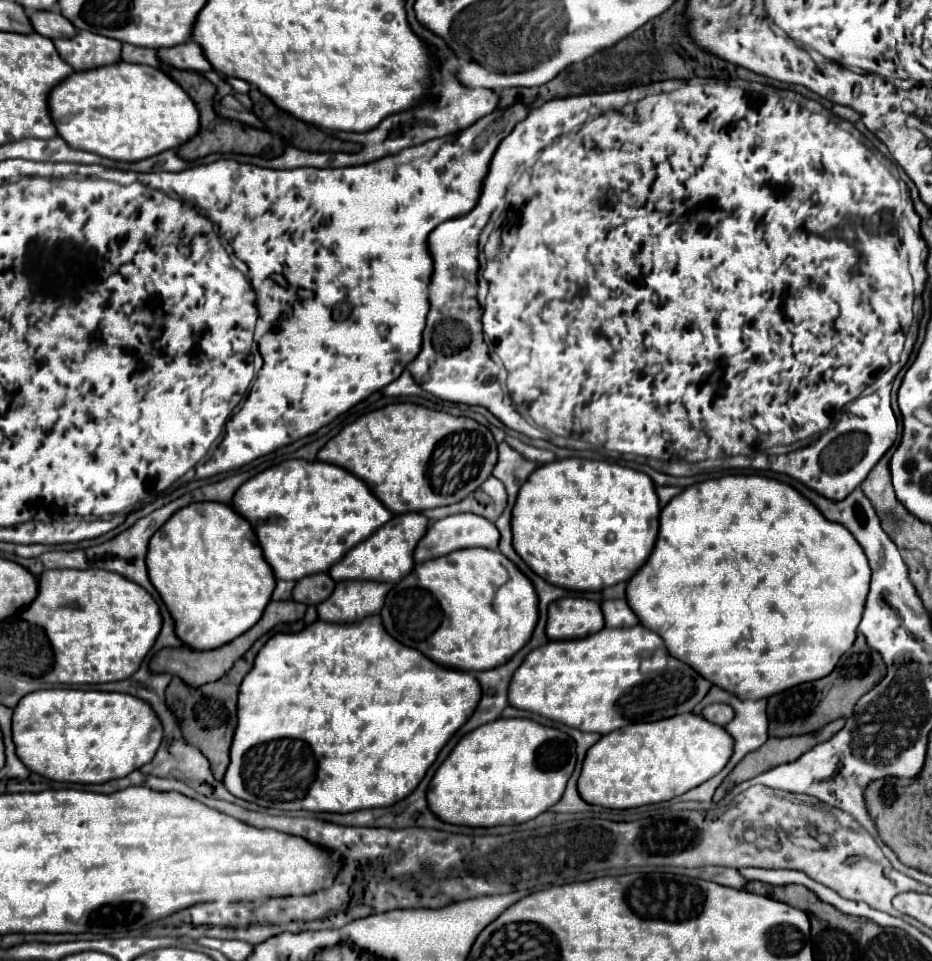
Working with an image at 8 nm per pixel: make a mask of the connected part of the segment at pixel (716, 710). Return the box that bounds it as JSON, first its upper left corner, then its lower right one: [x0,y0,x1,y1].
[701,703,733,725]

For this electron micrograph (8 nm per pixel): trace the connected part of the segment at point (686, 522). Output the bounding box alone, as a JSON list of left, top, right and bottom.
[627,475,869,699]

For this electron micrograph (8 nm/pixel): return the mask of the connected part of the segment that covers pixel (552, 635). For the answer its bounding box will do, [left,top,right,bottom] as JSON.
[547,597,605,639]

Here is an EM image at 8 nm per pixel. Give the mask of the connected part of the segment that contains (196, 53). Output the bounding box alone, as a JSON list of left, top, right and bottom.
[159,41,213,71]

